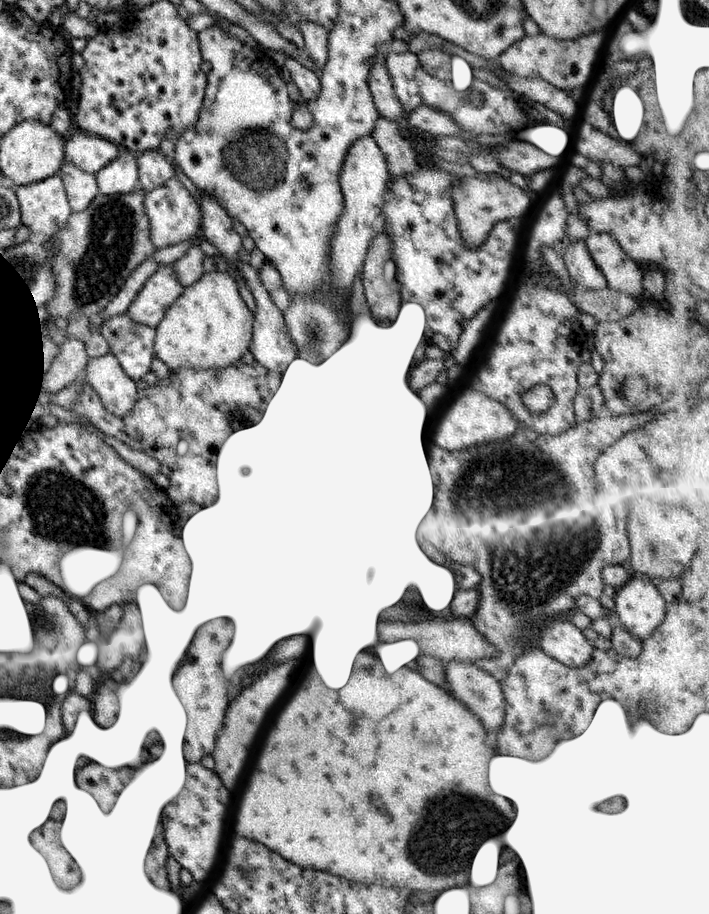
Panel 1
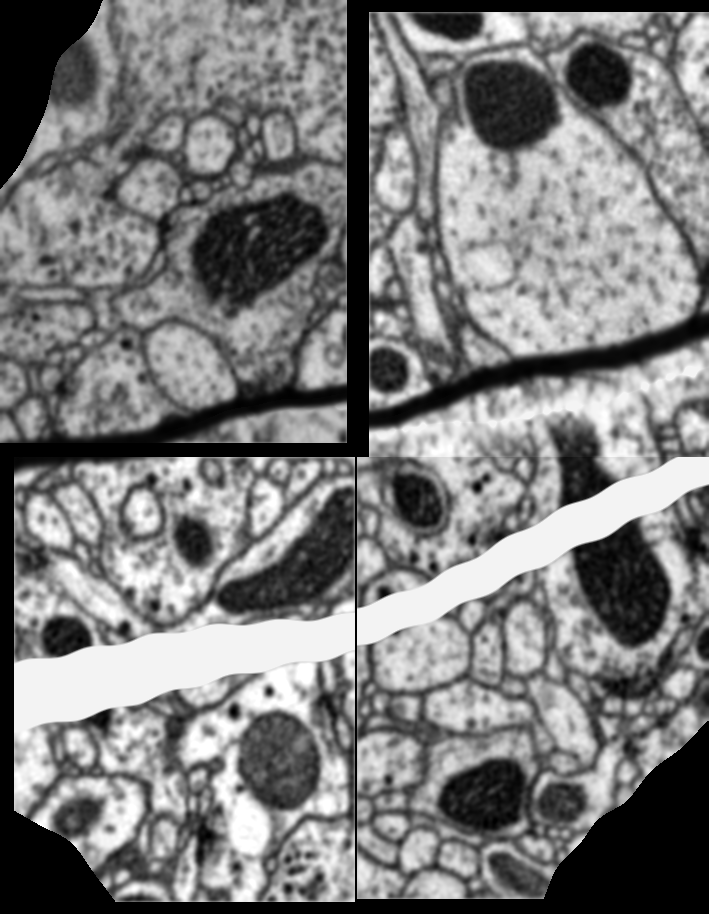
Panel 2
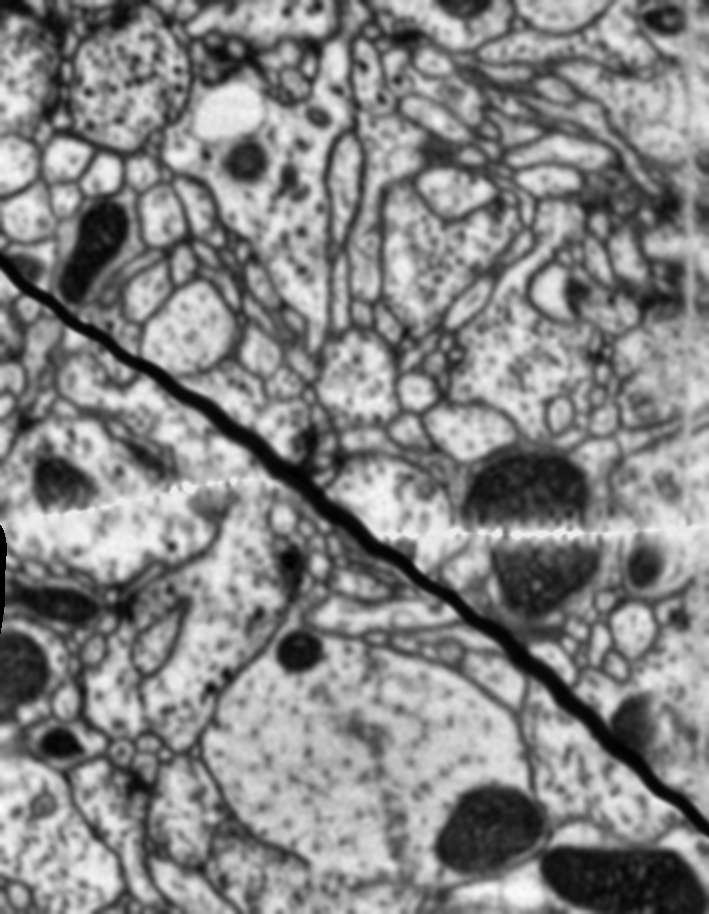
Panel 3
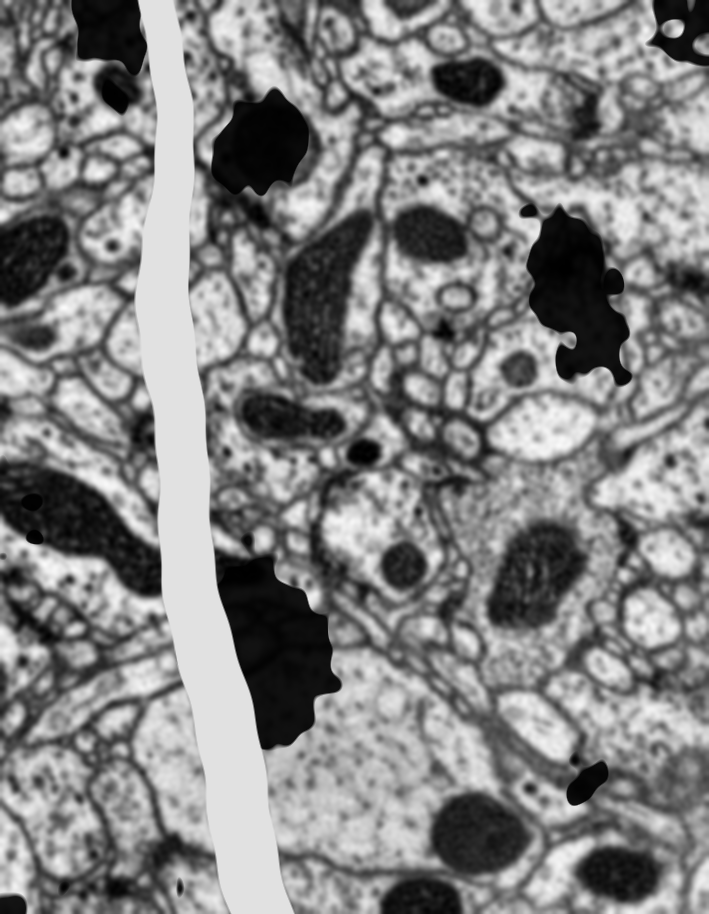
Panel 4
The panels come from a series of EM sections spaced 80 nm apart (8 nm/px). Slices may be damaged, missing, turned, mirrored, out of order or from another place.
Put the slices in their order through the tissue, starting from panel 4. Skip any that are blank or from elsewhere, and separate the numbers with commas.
4, 2, 1, 3

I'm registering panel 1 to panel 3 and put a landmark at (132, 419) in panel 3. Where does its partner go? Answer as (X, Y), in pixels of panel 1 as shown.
(131, 441)

